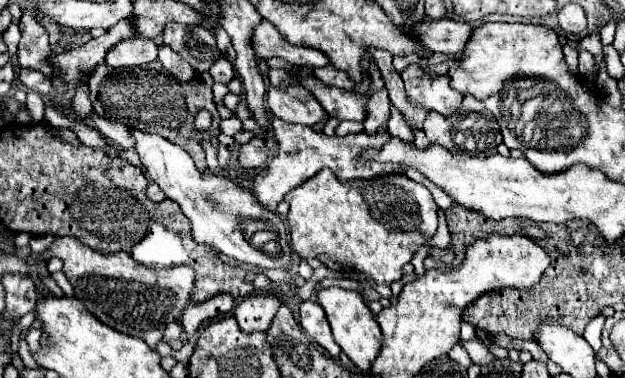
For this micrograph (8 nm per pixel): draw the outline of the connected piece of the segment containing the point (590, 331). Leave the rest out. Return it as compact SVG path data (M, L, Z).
M593 318L591 320L591 324L585 328L585 340L591 344L591 348L597 352L599 348L601 348L601 330L603 330L603 322L605 322L605 318Z

